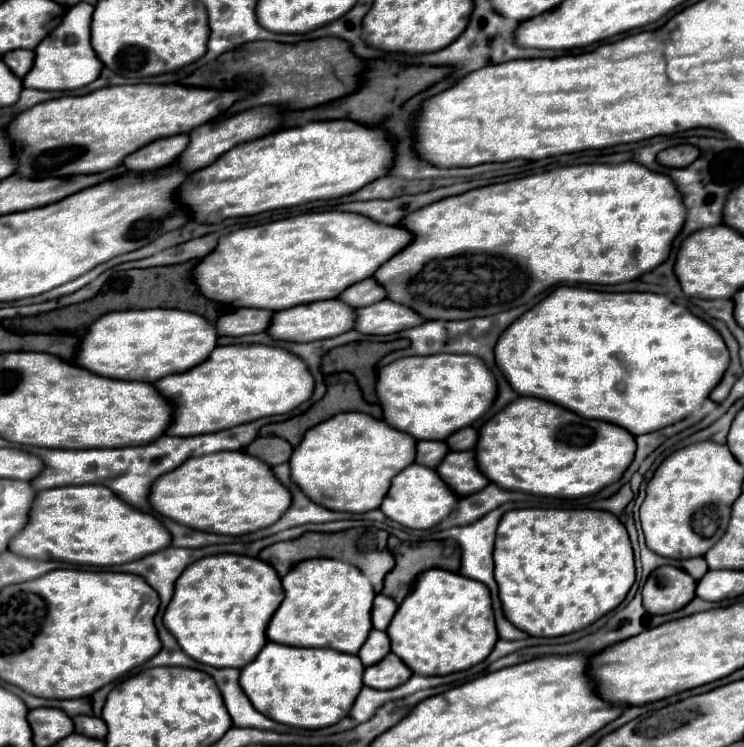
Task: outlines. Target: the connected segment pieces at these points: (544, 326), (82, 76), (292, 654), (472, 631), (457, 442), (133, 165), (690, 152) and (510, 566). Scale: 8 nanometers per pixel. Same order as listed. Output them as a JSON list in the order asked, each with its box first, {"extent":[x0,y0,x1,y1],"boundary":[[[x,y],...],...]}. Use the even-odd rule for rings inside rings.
[{"extent":[496,286,728,436],"boundary":[[[558,286],[542,302],[512,322],[496,344],[496,364],[520,396],[556,402],[586,418],[600,418],[640,436],[696,412],[720,384],[728,366],[728,348],[708,322],[652,292],[594,292],[576,286]]]},{"extent":[22,2,104,90],"boundary":[[[78,2],[76,6],[72,6],[62,24],[50,34],[46,36],[46,40],[42,40],[42,44],[38,44],[36,52],[36,60],[32,70],[24,76],[22,84],[24,88],[36,88],[36,90],[74,90],[74,88],[82,88],[90,82],[94,82],[104,64],[96,58],[92,46],[90,46],[90,20],[92,20],[92,12],[94,6],[86,4],[86,2]]]},{"extent":[240,642,364,728],"boundary":[[[268,642],[240,674],[240,684],[258,712],[294,728],[326,728],[346,718],[362,690],[364,666],[358,656],[328,648],[290,648]]]},{"extent":[386,570,498,676],"boundary":[[[426,570],[418,576],[410,596],[400,604],[386,634],[390,636],[392,652],[414,674],[444,676],[468,670],[482,662],[498,640],[490,590],[448,570]]]},{"extent":[446,428,478,450],"boundary":[[[462,428],[446,444],[450,444],[450,450],[472,450],[478,442],[478,432],[474,428]]]},{"extent":[122,134,190,172],"boundary":[[[188,134],[158,138],[128,154],[122,164],[130,172],[148,172],[150,168],[162,168],[162,164],[168,164],[168,160],[174,160],[174,156],[178,156],[178,152],[186,148],[186,140],[190,140]]]},{"extent":[658,144,700,166],"boundary":[[[680,144],[680,146],[672,146],[672,148],[666,148],[658,154],[658,162],[664,164],[664,166],[686,166],[686,164],[692,164],[696,158],[700,156],[700,148],[692,146],[692,144]]]},{"extent":[494,508,634,636],"boundary":[[[522,508],[510,510],[502,516],[500,524],[498,524],[498,534],[496,534],[496,546],[494,546],[494,578],[498,582],[498,596],[502,602],[502,610],[504,616],[520,630],[528,632],[530,636],[562,636],[562,634],[570,634],[576,630],[582,630],[586,626],[590,626],[592,622],[596,622],[598,618],[602,618],[604,614],[608,614],[610,610],[614,610],[628,594],[628,590],[634,584],[634,554],[632,554],[632,546],[628,540],[628,532],[624,528],[624,524],[610,512],[602,512],[602,510],[594,509],[560,509],[560,508]]]}]

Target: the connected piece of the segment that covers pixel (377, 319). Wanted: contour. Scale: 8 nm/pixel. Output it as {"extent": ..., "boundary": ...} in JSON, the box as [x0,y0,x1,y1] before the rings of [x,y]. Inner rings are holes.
{"extent":[356,298,426,336],"boundary":[[[386,298],[378,304],[358,308],[356,330],[370,336],[386,336],[386,334],[396,334],[396,332],[420,326],[424,322],[426,318],[422,318],[410,306],[404,306]]]}

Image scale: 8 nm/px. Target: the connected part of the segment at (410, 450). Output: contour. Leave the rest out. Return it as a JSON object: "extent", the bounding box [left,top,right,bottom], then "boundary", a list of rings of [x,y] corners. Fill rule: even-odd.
{"extent":[290,412,416,514],"boundary":[[[342,412],[332,416],[330,420],[316,424],[304,434],[302,442],[294,448],[290,466],[292,466],[294,482],[302,488],[302,492],[308,498],[312,498],[312,502],[338,512],[362,514],[380,508],[392,478],[404,468],[408,468],[408,464],[414,464],[414,448],[416,448],[414,436],[406,432],[398,432],[384,420],[378,420],[364,412]]]}

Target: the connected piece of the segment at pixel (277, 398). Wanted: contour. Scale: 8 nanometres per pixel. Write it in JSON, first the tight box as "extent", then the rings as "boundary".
{"extent":[154,344,314,436],"boundary":[[[266,344],[218,346],[210,360],[204,360],[198,368],[166,376],[154,382],[154,386],[172,404],[178,404],[178,416],[174,416],[174,424],[168,428],[168,434],[174,436],[218,432],[234,424],[246,424],[240,420],[288,414],[314,394],[314,378],[306,362],[284,348]]]}

